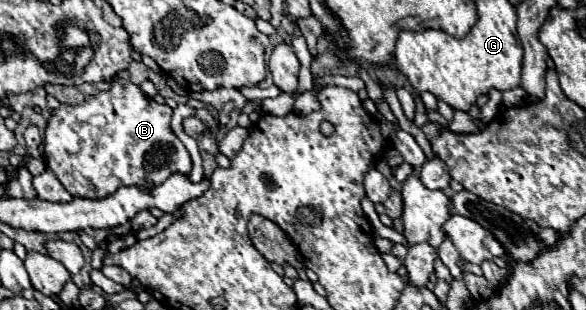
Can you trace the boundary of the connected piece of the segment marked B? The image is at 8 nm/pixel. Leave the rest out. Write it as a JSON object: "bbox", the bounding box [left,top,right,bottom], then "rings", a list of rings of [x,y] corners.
{"bbox":[43,78,191,198],"rings":[[[113,78],[113,86],[107,92],[89,96],[81,104],[61,104],[57,110],[53,110],[43,138],[47,166],[55,172],[69,194],[87,198],[109,196],[121,186],[139,184],[147,188],[147,184],[161,184],[167,176],[171,176],[171,172],[189,174],[191,156],[171,130],[171,112],[173,110],[167,104],[157,104],[153,98],[147,98],[139,86],[131,84],[129,80]]]}

